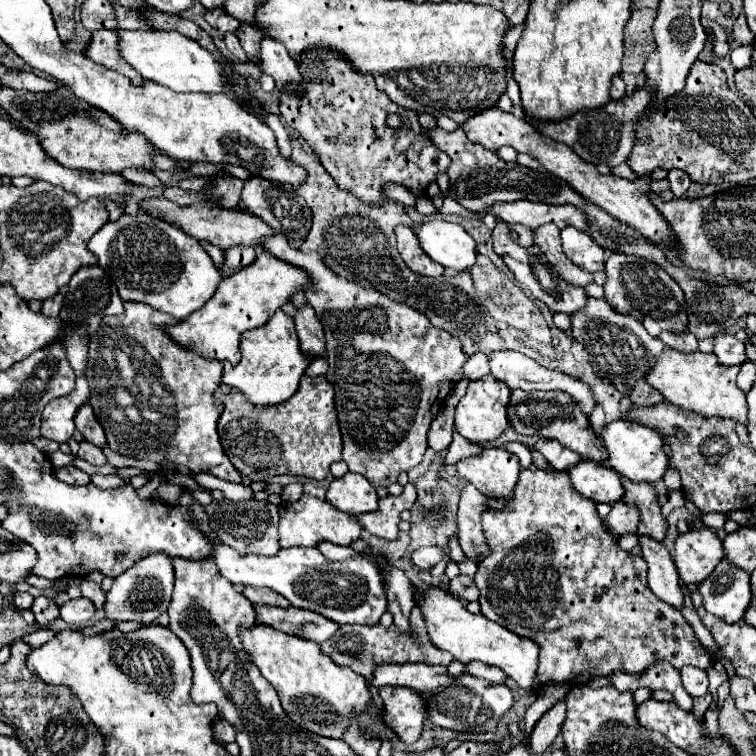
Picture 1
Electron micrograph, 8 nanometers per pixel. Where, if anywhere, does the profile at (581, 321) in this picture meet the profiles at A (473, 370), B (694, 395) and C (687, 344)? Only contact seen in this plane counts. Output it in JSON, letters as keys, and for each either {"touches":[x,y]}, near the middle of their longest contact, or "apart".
{"A":"apart","B":{"touches":[654,363]},"C":{"touches":[662,341]}}

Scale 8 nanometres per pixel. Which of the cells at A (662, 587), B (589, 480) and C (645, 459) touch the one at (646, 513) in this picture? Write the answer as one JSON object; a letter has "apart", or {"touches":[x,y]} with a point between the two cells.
{"A":{"touches":[649,537]},"B":{"touches":[623,488]},"C":{"touches":[636,482]}}

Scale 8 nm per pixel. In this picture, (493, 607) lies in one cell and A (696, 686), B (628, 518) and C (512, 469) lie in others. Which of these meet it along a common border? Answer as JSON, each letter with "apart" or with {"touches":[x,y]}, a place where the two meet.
{"A":{"touches":[693,666]},"B":{"touches":[607,530]},"C":{"touches":[514,485]}}

